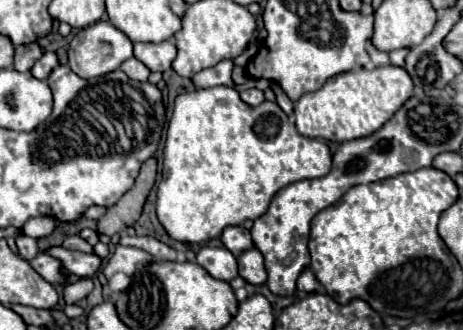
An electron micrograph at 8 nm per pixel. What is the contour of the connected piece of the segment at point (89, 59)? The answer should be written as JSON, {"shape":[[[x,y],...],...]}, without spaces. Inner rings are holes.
{"shape":[[[98,21],[98,23],[92,23],[92,25],[80,29],[74,35],[74,39],[70,41],[70,47],[68,47],[68,57],[70,57],[70,69],[76,75],[98,77],[98,75],[106,75],[110,71],[116,71],[122,61],[132,57],[132,41],[128,39],[126,33],[116,29],[112,23]]]}

